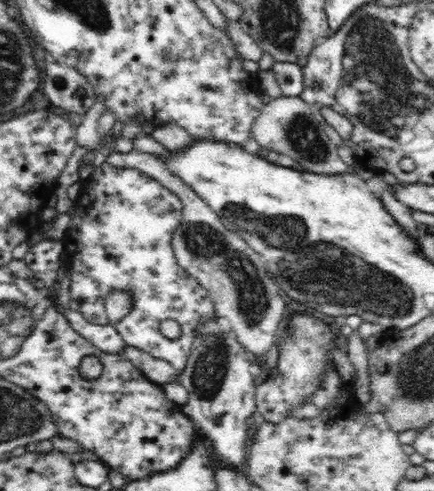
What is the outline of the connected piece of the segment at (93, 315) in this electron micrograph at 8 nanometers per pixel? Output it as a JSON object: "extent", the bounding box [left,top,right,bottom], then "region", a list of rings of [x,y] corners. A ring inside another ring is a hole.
{"extent":[62,162,216,370],"region":[[[106,162],[95,168],[94,174],[84,183],[83,193],[91,197],[92,206],[86,208],[80,217],[72,217],[71,229],[65,232],[62,239],[67,273],[71,275],[69,308],[80,312],[92,324],[110,323],[126,345],[148,352],[154,358],[166,360],[176,370],[184,370],[198,328],[205,320],[216,316],[208,291],[178,266],[173,252],[172,238],[182,222],[181,198],[139,170],[118,168]],[[113,290],[130,291],[132,295],[132,310],[117,323],[109,322],[105,311],[105,298]],[[168,318],[176,320],[182,329],[182,334],[176,340],[168,340],[160,333],[160,322]]]}

